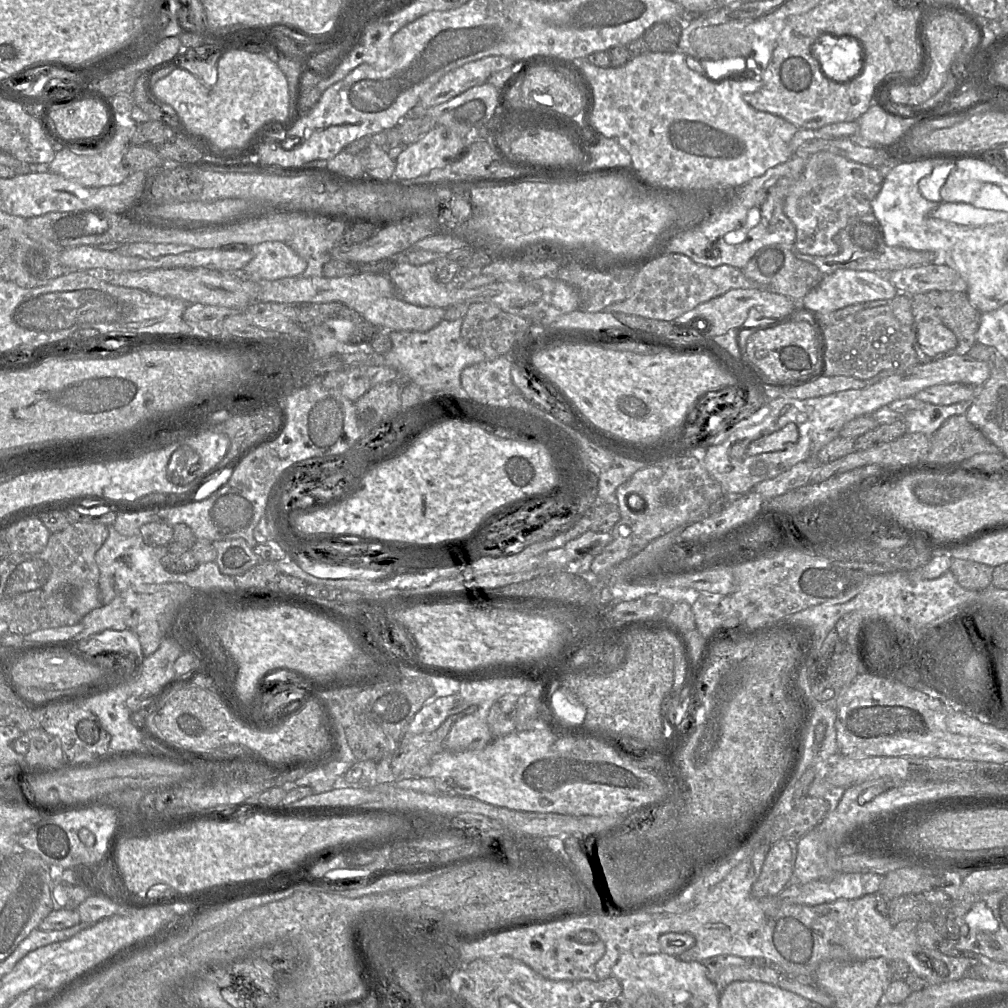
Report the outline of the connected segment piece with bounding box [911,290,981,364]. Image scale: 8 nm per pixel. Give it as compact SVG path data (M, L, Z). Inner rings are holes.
M932 290L927 293L917 294L913 296L913 318L914 322L911 328L915 333L914 350L917 354L919 363L930 363L950 355L966 355L971 347L976 343L975 334L979 328L981 313L974 308L969 300L966 292L936 291ZM938 318L948 329L956 336L958 345L954 345L953 350L945 353L937 354L933 357L924 355L916 341L917 325L923 319Z

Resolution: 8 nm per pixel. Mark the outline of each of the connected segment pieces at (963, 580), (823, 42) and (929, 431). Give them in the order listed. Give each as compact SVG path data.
M952 559L950 567L959 585L968 590L983 590L989 587L993 570L993 567L961 559Z
M822 35L817 47L821 63L835 82L848 82L860 73L864 56L856 38Z
M973 400L940 406L927 403L925 407L905 413L907 433L923 433L932 436L952 416L965 415Z

